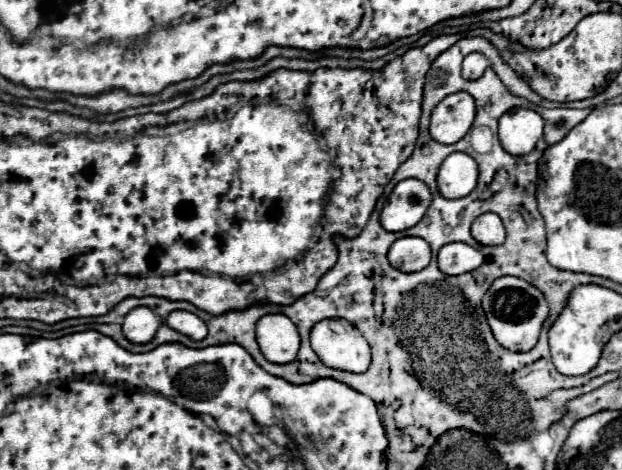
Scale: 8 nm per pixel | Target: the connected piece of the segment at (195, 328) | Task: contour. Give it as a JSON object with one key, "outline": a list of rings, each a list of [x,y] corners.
{"outline":[[[172,311],[166,319],[166,325],[184,333],[184,335],[188,335],[194,341],[202,341],[208,333],[206,323],[190,311]]]}

